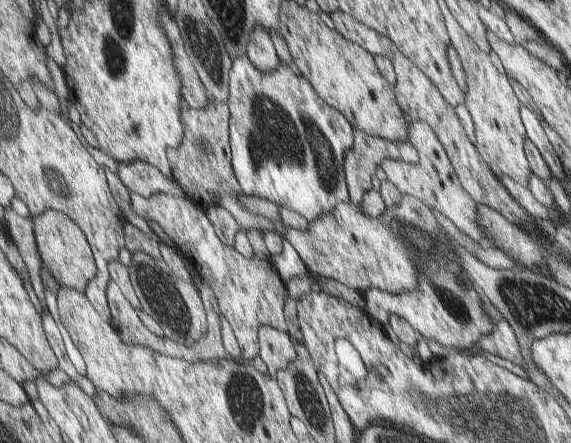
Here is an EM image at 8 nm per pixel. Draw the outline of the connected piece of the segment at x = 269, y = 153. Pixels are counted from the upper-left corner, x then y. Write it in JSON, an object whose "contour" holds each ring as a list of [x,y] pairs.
{"contour":[[[248,55],[236,58],[233,61],[231,69],[231,98],[228,103],[231,109],[231,148],[233,151],[233,168],[237,175],[241,188],[246,196],[256,196],[271,202],[280,207],[289,207],[296,213],[303,215],[309,223],[315,222],[322,216],[328,215],[331,211],[341,203],[350,203],[348,187],[345,183],[344,159],[348,151],[353,147],[353,130],[354,128],[342,114],[331,108],[321,95],[318,95],[316,88],[300,73],[298,74],[293,68],[282,64],[278,70],[271,74],[262,72],[252,63]]]}

